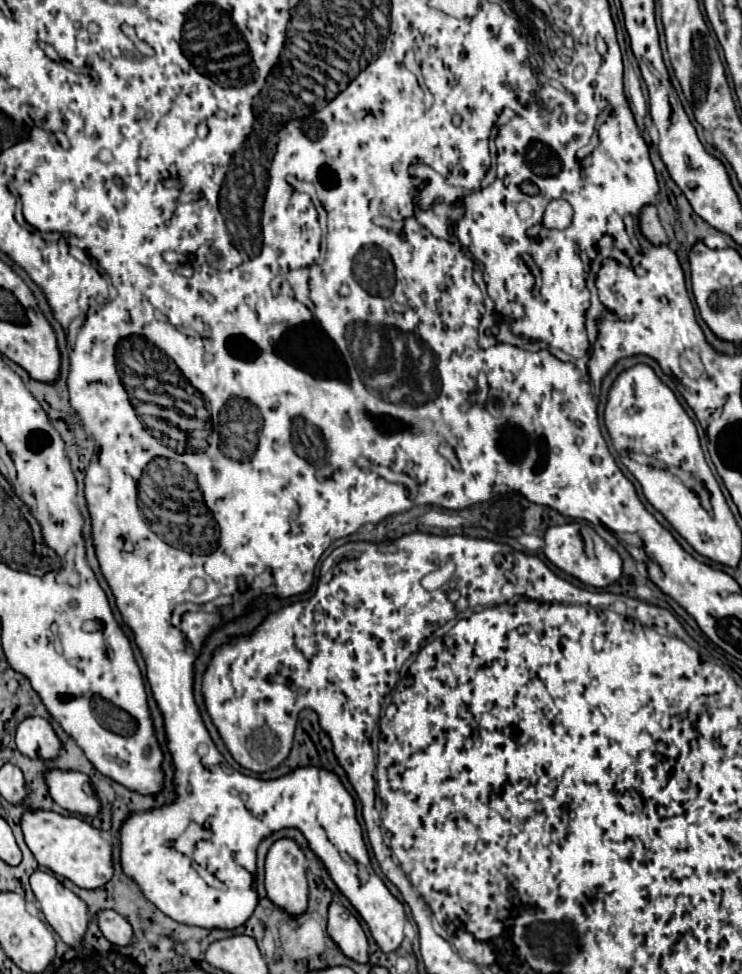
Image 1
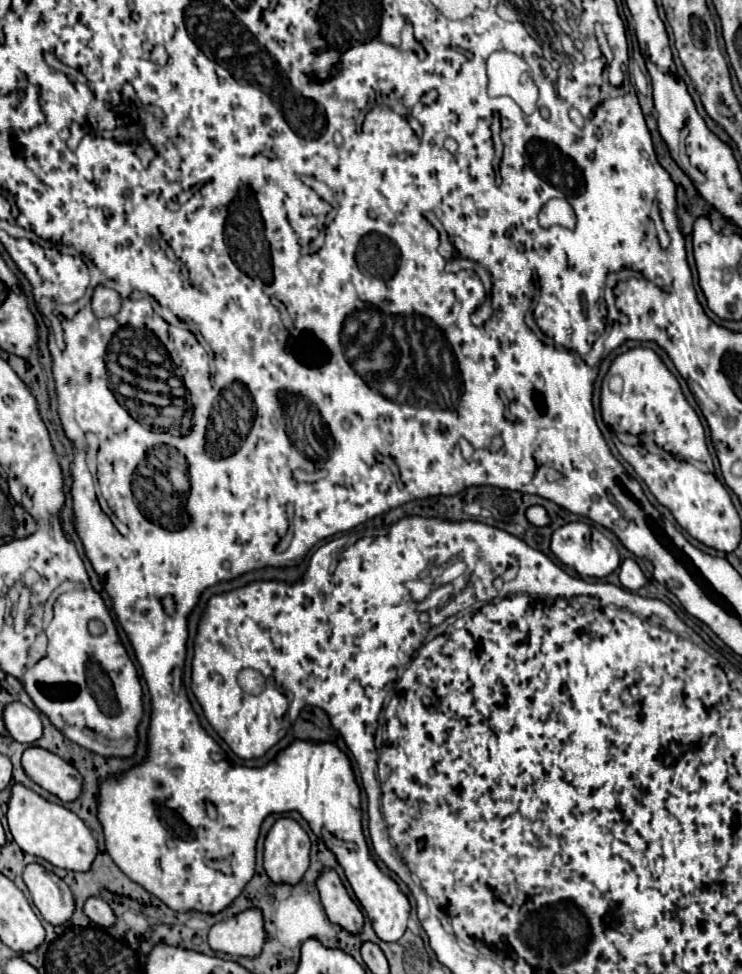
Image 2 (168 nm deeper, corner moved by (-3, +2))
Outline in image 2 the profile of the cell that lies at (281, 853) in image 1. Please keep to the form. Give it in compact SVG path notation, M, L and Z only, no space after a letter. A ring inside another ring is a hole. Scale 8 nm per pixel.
M279 818L265 838L265 872L273 882L297 884L309 866L311 840L299 822Z

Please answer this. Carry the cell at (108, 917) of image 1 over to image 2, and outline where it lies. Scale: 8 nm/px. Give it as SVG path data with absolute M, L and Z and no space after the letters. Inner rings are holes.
M87 898L83 904L83 912L89 920L93 920L99 926L109 926L113 924L113 910L109 908L109 904L105 904L105 900L101 898Z

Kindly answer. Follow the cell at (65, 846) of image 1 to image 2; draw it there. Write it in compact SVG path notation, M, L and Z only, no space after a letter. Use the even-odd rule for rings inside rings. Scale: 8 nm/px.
M23 784L11 786L11 798L7 802L7 824L13 834L13 840L23 852L45 858L57 868L87 872L97 856L97 842L79 816L59 804L47 802Z

